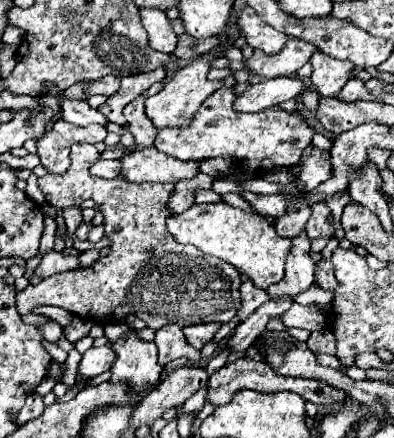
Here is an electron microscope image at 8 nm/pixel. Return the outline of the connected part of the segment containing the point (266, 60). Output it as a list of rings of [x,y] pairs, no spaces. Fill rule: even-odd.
[[[289,38],[287,44],[279,50],[279,54],[267,56],[261,50],[253,50],[253,56],[245,62],[251,74],[261,78],[277,78],[277,76],[293,76],[309,58],[317,52],[311,42],[301,38]]]

